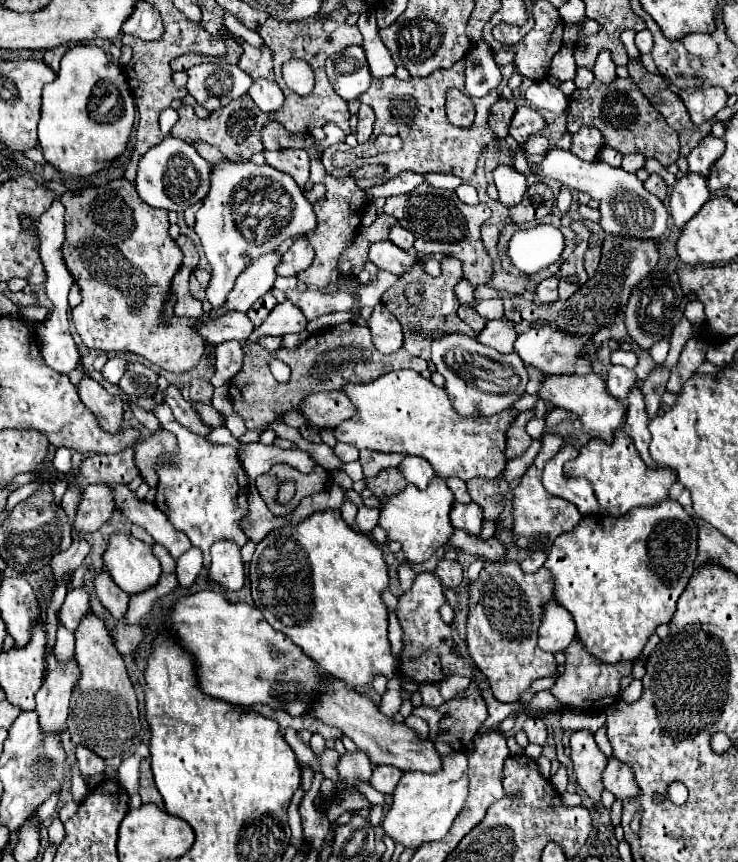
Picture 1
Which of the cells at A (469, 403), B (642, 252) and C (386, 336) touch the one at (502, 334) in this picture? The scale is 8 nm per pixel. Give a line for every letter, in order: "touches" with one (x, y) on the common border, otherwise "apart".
A: touches (492, 347)
B: touches (510, 319)
C: apart

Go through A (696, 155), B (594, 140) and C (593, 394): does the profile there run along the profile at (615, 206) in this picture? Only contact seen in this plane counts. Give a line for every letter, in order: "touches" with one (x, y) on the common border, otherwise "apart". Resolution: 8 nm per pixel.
A: apart
B: touches (581, 158)
C: apart

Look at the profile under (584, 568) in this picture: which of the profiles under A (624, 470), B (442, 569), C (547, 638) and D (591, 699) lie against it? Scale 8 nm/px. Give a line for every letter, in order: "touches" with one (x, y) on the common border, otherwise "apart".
A: touches (631, 508)
B: apart
C: touches (569, 613)
D: touches (597, 658)

